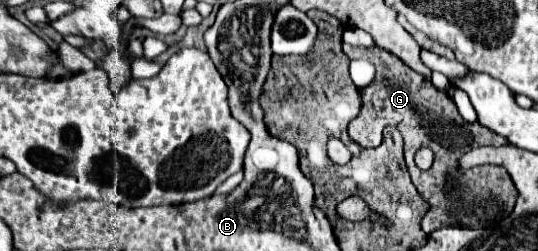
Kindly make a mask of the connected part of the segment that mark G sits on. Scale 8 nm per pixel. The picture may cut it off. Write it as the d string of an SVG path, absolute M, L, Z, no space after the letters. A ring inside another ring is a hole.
M344 45L344 53L348 57L368 57L376 67L374 83L362 89L362 111L348 127L350 137L358 145L374 147L374 133L382 133L382 129L388 125L398 127L398 131L404 137L404 159L412 183L416 185L420 195L430 203L430 211L422 219L422 229L426 233L456 225L468 229L486 229L494 227L512 213L518 197L512 179L456 179L460 173L458 161L464 155L464 149L456 147L456 141L470 141L470 147L476 149L480 145L500 147L506 145L506 139L482 127L478 121L464 121L450 95L438 91L432 85L432 81L424 79L404 61L396 59L396 55L380 47L362 49L352 45ZM422 147L434 151L434 163L430 171L422 171L414 163L414 155Z

